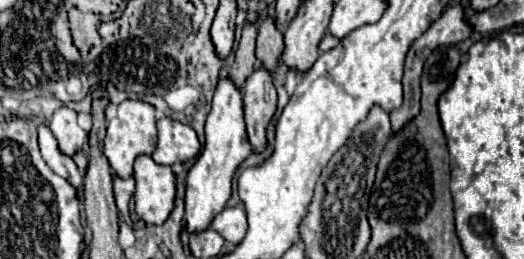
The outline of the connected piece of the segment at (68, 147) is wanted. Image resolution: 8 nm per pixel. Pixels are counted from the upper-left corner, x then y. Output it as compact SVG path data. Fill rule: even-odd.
M62 106L54 112L54 116L50 120L50 130L58 140L60 152L68 154L68 156L74 156L76 152L80 152L88 140L88 136L76 122L76 112L66 106Z

